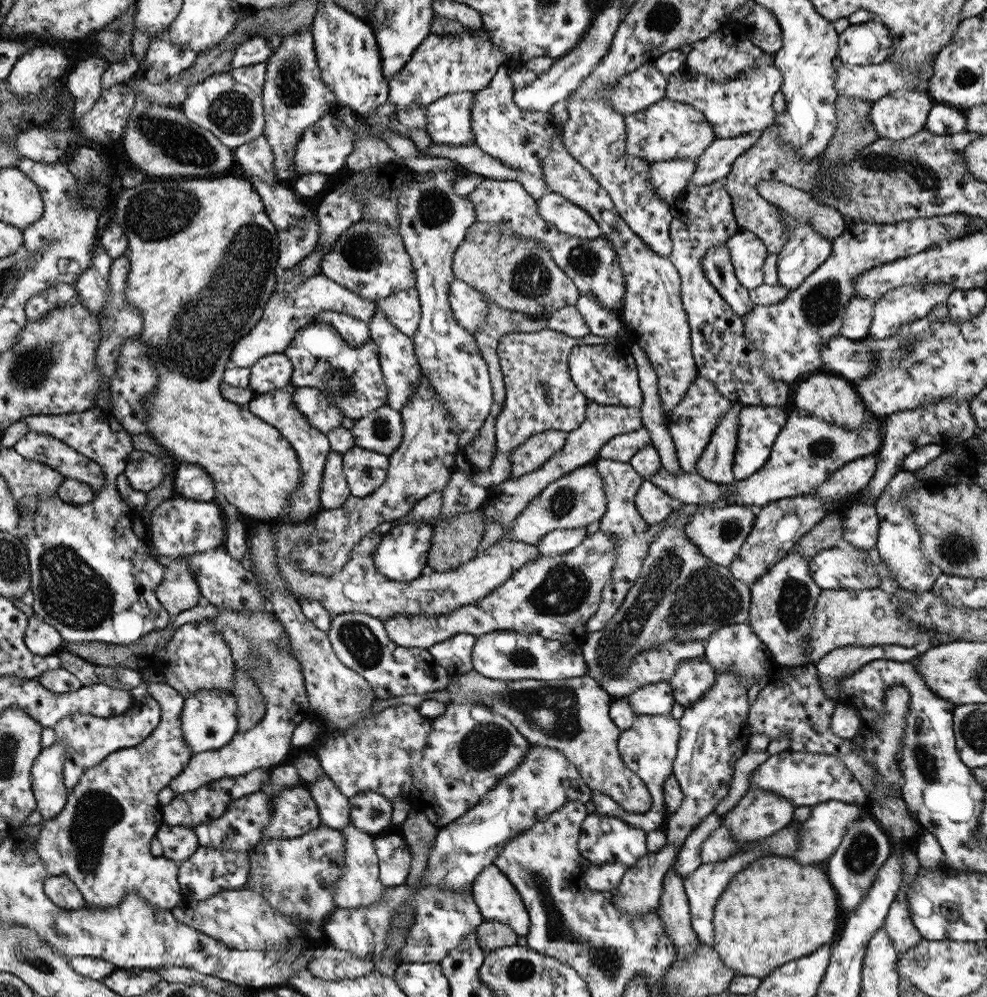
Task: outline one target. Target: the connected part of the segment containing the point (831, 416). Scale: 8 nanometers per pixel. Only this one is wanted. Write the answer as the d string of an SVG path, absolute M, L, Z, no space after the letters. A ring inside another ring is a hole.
M822 371L810 374L795 383L793 406L821 418L831 425L838 425L850 430L856 430L863 425L867 411L851 382Z

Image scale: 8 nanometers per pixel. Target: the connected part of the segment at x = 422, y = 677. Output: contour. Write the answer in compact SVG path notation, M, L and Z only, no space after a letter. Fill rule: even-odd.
M368 614L336 615L325 633L337 657L371 684L378 699L439 691L449 681L450 675L432 658L428 649L398 646L388 636L385 622Z

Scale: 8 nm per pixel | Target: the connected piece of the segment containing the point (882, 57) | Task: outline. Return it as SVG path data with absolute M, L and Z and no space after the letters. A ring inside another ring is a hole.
M882 21L852 24L839 34L840 60L844 64L882 64L893 53L893 36Z

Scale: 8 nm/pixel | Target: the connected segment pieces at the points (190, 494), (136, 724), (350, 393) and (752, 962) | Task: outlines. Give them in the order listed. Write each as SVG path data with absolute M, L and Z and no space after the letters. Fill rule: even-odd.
M178 463L173 476L175 495L200 502L211 502L216 493L213 480L198 464Z
M147 694L142 700L134 700L129 709L122 715L113 717L98 717L78 712L63 718L53 728L55 742L67 746L67 759L64 766L64 781L71 790L79 783L82 775L99 762L102 762L109 754L123 748L135 747L161 723L161 706L151 694Z
M310 321L283 353L294 367L292 385L317 388L329 403L344 412L345 418L356 421L386 405L387 386L380 367L380 347L372 338L362 347L350 347L333 326L322 321Z
M780 856L758 858L744 866L718 898L713 914L713 948L722 964L730 967L736 975L763 979L790 960L813 954L818 946L832 945L838 930L838 903L837 893L820 868L804 866L792 858Z

